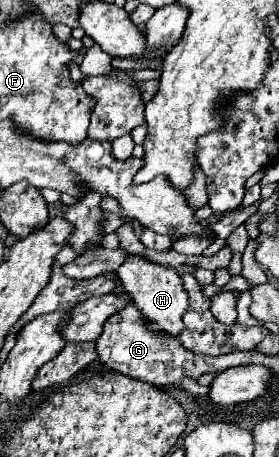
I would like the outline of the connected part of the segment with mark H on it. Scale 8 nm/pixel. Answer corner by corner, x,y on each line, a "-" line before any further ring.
129,256
117,270
117,276
123,284
123,288
129,292
137,308
145,314
147,320
155,322
159,328
167,330
173,336
179,336
183,330
183,314
189,308
187,302
187,292
181,284
181,276
177,274
175,268
165,268
157,266
153,262
147,262
141,256

